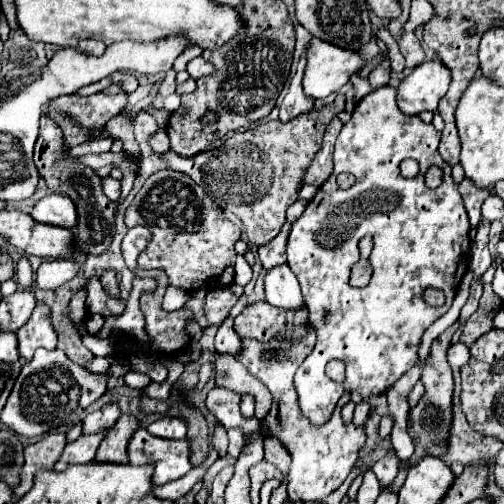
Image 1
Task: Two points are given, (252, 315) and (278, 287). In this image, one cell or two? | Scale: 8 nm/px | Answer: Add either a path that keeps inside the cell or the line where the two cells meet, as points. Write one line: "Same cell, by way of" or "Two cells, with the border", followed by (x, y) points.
Two cells, with the border (265, 300), (269, 304), (272, 304), (273, 306), (292, 309), (292, 311), (295, 311), (297, 308), (303, 307), (304, 305)

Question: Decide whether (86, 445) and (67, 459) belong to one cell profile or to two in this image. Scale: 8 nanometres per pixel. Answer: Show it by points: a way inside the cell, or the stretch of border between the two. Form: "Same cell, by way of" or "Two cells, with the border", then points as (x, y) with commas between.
Same cell, by way of (77, 455)

